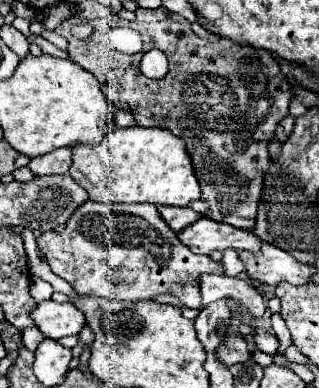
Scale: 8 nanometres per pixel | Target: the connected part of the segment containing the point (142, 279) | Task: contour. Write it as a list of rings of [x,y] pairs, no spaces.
[[[88,199],[70,215],[62,233],[42,233],[38,247],[46,255],[50,269],[66,279],[76,293],[118,301],[140,301],[160,293],[172,293],[182,305],[200,309],[198,277],[204,273],[222,273],[222,261],[196,255],[184,247],[152,203],[120,203],[108,207]]]

